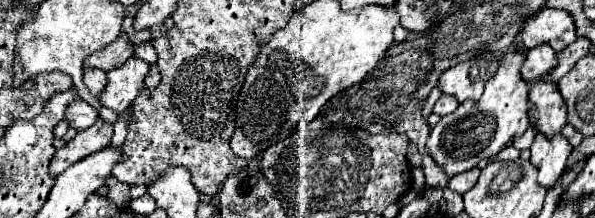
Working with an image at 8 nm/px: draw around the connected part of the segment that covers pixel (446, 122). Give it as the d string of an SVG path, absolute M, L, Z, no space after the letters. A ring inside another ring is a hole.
M509 51L503 53L499 61L497 73L485 85L485 93L481 101L469 111L463 111L463 103L451 115L441 117L441 121L431 129L427 149L431 157L445 169L447 175L457 175L467 169L477 167L477 163L485 157L497 155L501 149L511 145L517 137L521 137L529 127L529 111L533 109L529 101L529 85L521 77L521 65L525 61L525 51Z

